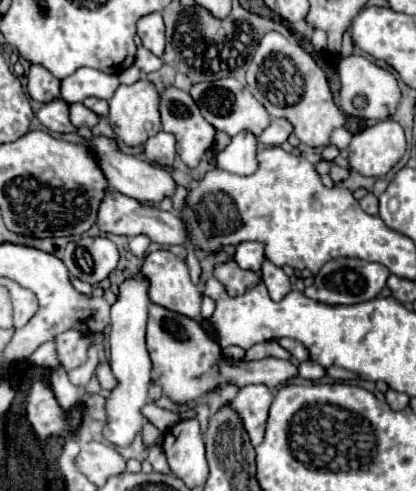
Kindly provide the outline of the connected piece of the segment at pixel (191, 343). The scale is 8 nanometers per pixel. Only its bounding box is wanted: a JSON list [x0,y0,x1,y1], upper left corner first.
[147,305,297,405]

